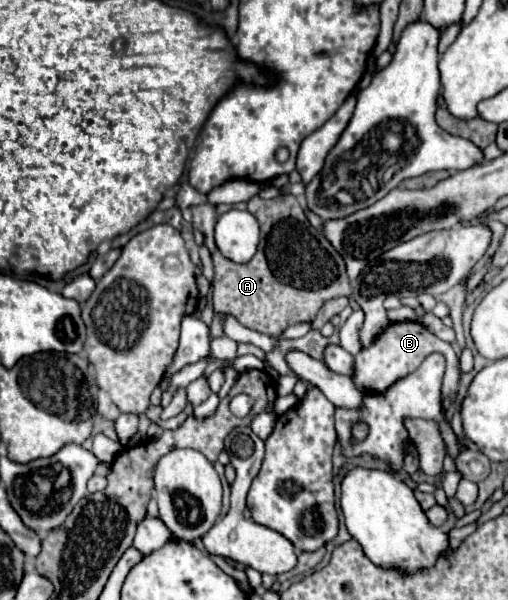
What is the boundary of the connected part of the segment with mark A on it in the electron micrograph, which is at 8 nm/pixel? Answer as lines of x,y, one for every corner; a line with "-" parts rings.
294,195
248,201
248,211
260,223
260,245
256,257
248,265
236,265
222,257
216,249
214,263
214,311
230,313
244,327
280,335
286,327
300,321
314,321
318,309
334,297
350,295
350,283
342,257
332,249
328,239
314,229

